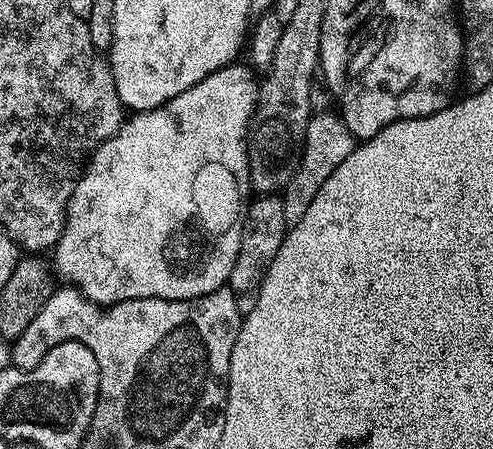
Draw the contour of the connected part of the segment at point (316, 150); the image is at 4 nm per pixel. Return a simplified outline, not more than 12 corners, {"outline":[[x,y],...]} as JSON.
{"outline":[[312,113],[303,155],[281,192],[295,226],[357,139],[338,113]]}

